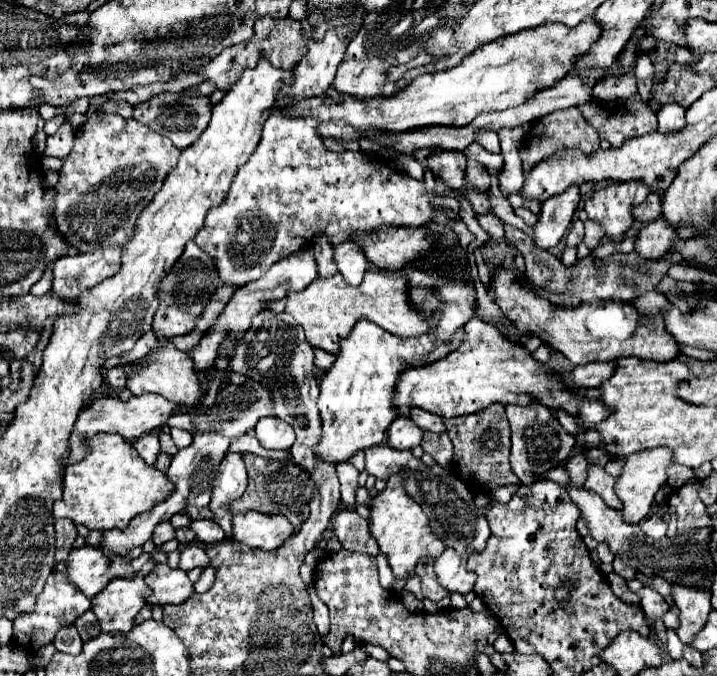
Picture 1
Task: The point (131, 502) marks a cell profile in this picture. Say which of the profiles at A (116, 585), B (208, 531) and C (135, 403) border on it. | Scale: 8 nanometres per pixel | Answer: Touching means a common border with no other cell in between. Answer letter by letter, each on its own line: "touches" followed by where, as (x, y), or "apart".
A: apart
B: apart
C: touches (89, 447)

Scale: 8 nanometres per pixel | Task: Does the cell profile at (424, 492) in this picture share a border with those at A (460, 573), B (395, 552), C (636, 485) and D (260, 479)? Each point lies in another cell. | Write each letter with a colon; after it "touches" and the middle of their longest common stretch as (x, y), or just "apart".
A: touches (457, 551)
B: touches (421, 508)
C: apart
D: apart

